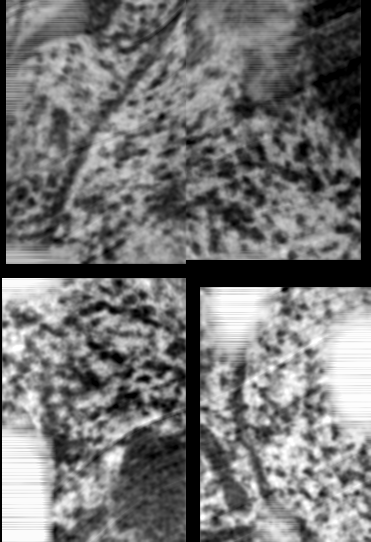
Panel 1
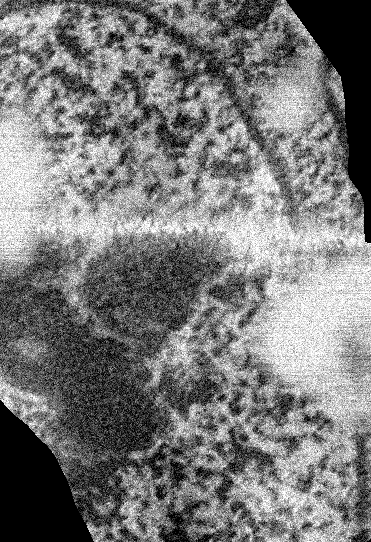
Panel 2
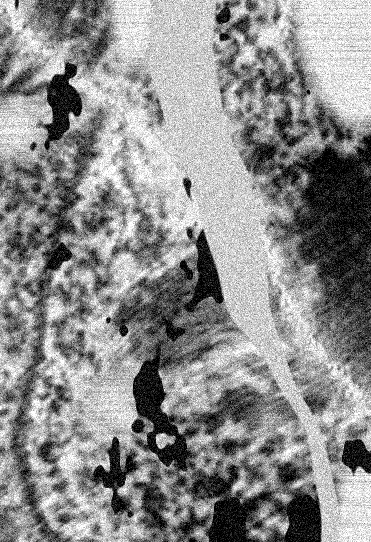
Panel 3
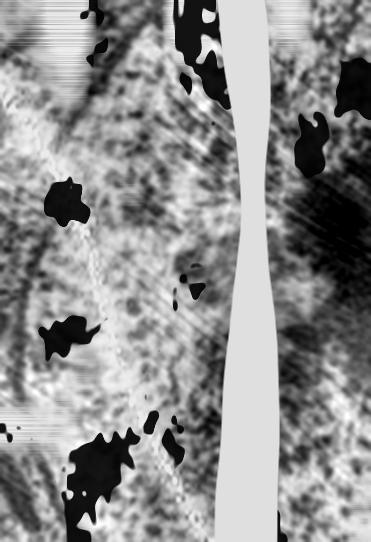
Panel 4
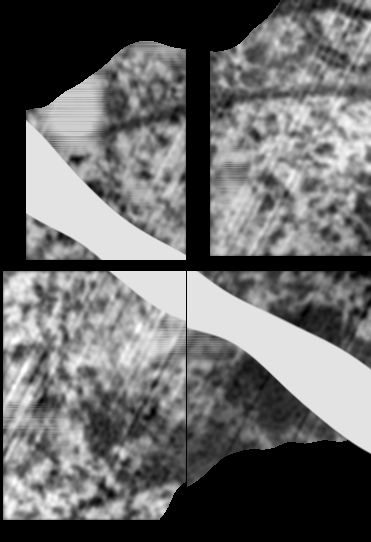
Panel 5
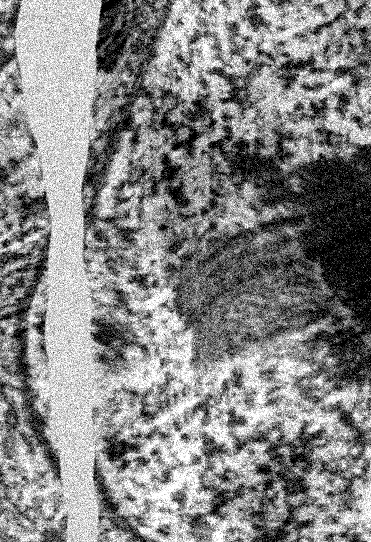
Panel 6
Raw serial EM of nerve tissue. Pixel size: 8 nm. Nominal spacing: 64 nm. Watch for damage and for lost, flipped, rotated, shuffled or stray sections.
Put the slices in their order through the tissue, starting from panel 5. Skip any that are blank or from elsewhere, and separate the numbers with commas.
5, 4, 1, 3, 2, 6

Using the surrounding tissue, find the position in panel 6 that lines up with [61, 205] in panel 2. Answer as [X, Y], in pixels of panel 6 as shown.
[280, 385]

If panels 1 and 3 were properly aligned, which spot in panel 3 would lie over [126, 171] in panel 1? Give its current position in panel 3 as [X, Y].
[127, 188]

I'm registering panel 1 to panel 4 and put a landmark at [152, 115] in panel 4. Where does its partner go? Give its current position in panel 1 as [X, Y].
[171, 123]

